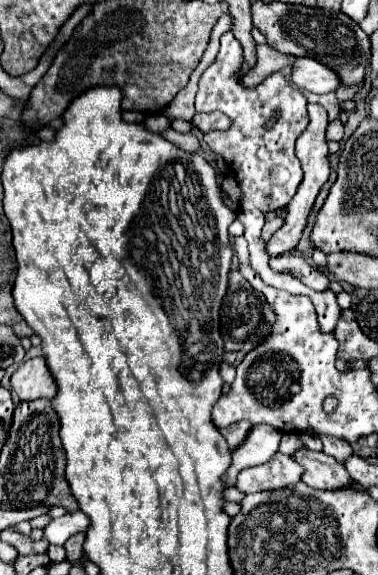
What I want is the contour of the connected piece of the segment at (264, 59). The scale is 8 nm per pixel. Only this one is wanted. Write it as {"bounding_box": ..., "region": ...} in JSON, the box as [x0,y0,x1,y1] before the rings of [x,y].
{"bounding_box":[240,44,296,88],"region":[[[256,44],[256,56],[256,66],[240,81],[246,88],[255,87],[258,82],[262,82],[262,78],[266,78],[272,72],[290,68],[292,60],[296,60],[296,56],[284,56],[282,52],[276,52],[276,48],[270,48],[270,44]]]}

